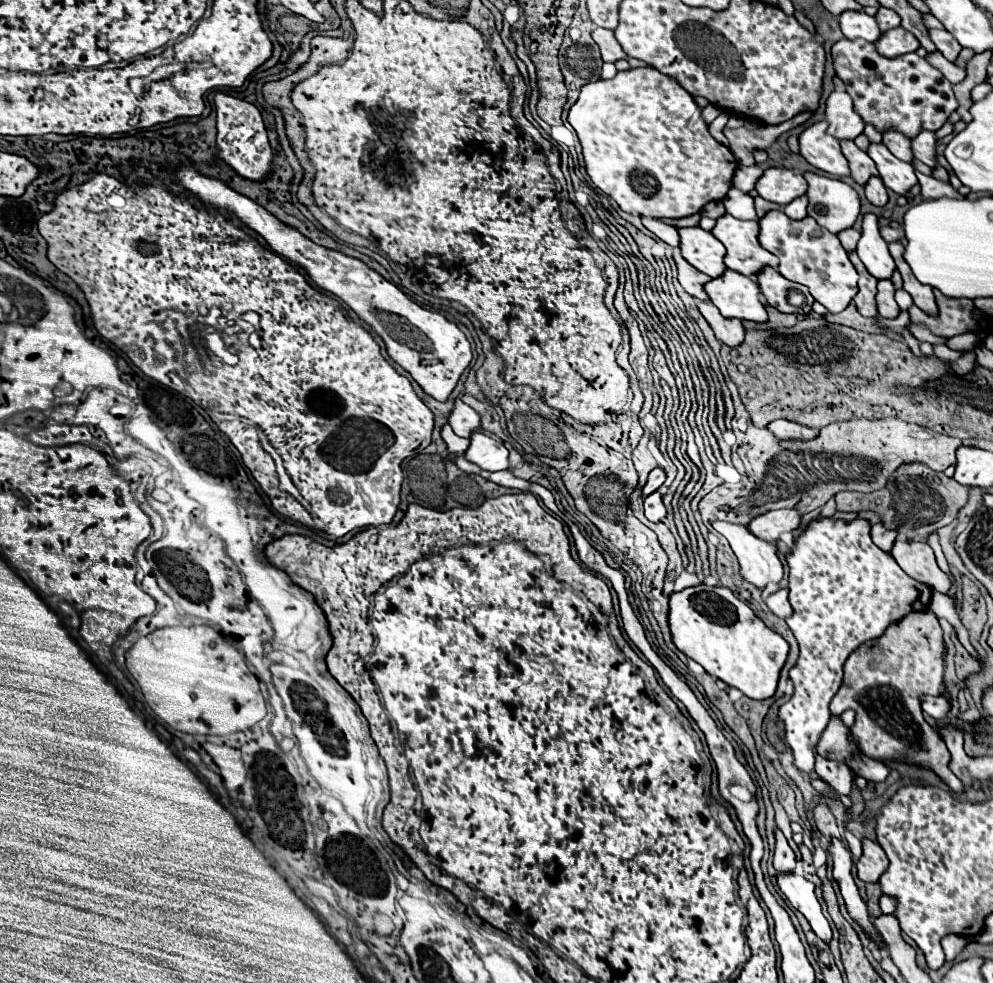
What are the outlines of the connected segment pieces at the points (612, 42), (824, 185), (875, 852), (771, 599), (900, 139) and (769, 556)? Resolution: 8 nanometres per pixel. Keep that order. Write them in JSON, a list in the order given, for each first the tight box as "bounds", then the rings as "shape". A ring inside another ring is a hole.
[{"bounds":[592,28,626,62],"shape":[[[596,28],[592,32],[592,38],[598,44],[604,62],[616,62],[620,58],[626,58],[626,52],[620,48],[620,44],[614,38],[614,32],[612,30],[608,30],[608,28]]]},{"bounds":[804,172,860,234],"shape":[[[804,172],[808,182],[808,216],[820,226],[838,234],[840,230],[852,228],[860,214],[860,200],[852,186],[838,178],[822,176],[816,172]]]},{"bounds":[856,840,888,882],"shape":[[[864,840],[862,848],[864,848],[864,854],[856,864],[858,878],[862,882],[878,882],[880,880],[878,876],[882,876],[884,868],[888,868],[886,852],[872,840]]]},{"bounds":[766,588,792,620],"shape":[[[782,588],[782,590],[778,590],[776,594],[768,596],[766,604],[768,604],[768,608],[770,608],[778,618],[782,618],[782,620],[786,620],[786,618],[792,614],[792,606],[790,606],[790,602],[788,602],[788,588]]]},{"bounds":[882,130,912,162],"shape":[[[884,130],[884,140],[882,140],[886,146],[888,146],[888,150],[896,156],[896,158],[900,158],[900,160],[904,160],[904,162],[912,162],[912,150],[910,150],[910,140],[902,134],[902,132],[896,132],[896,130]]]},{"bounds":[712,522,784,590],"shape":[[[714,522],[712,526],[732,546],[740,562],[740,574],[746,582],[764,590],[768,584],[778,584],[782,580],[784,572],[774,544],[756,538],[746,526],[736,526],[728,522]]]}]

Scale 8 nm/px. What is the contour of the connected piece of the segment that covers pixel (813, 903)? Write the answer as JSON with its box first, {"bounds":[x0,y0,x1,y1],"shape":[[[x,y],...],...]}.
{"bounds":[776,872,832,942],"shape":[[[790,872],[790,874],[784,874],[784,876],[776,874],[776,878],[778,878],[778,886],[780,886],[782,894],[788,898],[790,906],[806,916],[812,930],[824,942],[830,942],[832,930],[830,930],[830,924],[824,918],[820,902],[818,902],[818,898],[814,894],[814,884],[810,880],[806,880],[804,876],[796,874],[796,872]]]}

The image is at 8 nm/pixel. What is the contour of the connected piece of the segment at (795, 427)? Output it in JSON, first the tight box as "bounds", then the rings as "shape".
{"bounds":[768,420,818,440],"shape":[[[774,420],[768,424],[768,430],[776,436],[776,440],[812,440],[818,436],[816,428],[806,428],[788,420]]]}

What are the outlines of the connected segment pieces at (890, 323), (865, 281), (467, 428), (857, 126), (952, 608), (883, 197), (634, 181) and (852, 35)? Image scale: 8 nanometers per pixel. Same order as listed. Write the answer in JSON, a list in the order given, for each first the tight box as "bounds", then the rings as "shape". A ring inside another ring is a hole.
[{"bounds":[876,311,910,334],"shape":[[[901,311],[899,316],[895,319],[884,319],[880,316],[876,317],[877,322],[889,327],[895,333],[900,334],[905,327],[910,324],[910,317],[908,311]]]},{"bounds":[848,250,878,318],"shape":[[[854,250],[848,252],[848,256],[850,256],[850,262],[854,264],[856,272],[860,274],[860,282],[858,282],[860,290],[854,296],[854,304],[856,304],[856,308],[858,308],[858,312],[862,316],[872,318],[872,316],[878,314],[876,312],[876,278],[864,268],[864,264],[860,262],[860,258],[858,258],[858,254]]]},{"bounds":[448,398,480,438],"shape":[[[456,398],[454,400],[454,410],[448,416],[448,424],[452,426],[452,430],[458,436],[470,438],[470,434],[480,428],[480,416],[470,406],[466,406],[460,398]]]},{"bounds":[826,90,864,140],"shape":[[[834,90],[828,96],[826,120],[830,124],[828,132],[832,132],[832,136],[836,136],[838,140],[854,140],[864,130],[864,120],[860,120],[860,114],[854,110],[852,98],[848,96],[848,92],[842,90]]]},{"bounds":[930,592,976,656],"shape":[[[934,592],[934,594],[932,594],[932,600],[930,600],[930,610],[932,610],[938,618],[946,618],[946,620],[956,628],[956,634],[958,634],[960,642],[964,644],[964,648],[966,648],[972,656],[976,656],[974,648],[972,648],[970,642],[968,642],[968,632],[964,630],[964,626],[962,626],[962,622],[960,622],[956,604],[958,604],[956,598],[952,598],[952,596],[948,596],[948,594]]]},{"bounds":[866,176,888,206],"shape":[[[878,176],[868,180],[868,184],[866,184],[866,198],[874,206],[886,206],[886,202],[888,202],[888,188],[884,186],[884,182]]]},{"bounds":[568,66,738,218],"shape":[[[642,66],[642,68],[630,68],[630,70],[622,70],[618,72],[614,78],[610,80],[596,80],[596,82],[588,82],[582,90],[580,96],[576,100],[576,104],[570,108],[568,112],[568,122],[572,124],[572,128],[576,130],[580,144],[582,144],[582,154],[584,154],[584,162],[586,162],[586,172],[590,176],[590,180],[594,182],[596,188],[600,188],[604,194],[608,194],[610,198],[614,198],[618,202],[618,206],[624,212],[630,214],[638,214],[638,216],[652,216],[652,218],[682,218],[682,216],[690,216],[696,214],[704,208],[704,204],[712,202],[712,200],[722,200],[728,190],[730,190],[730,180],[734,176],[734,170],[738,168],[738,160],[734,158],[734,154],[720,142],[716,142],[710,132],[708,132],[708,124],[702,120],[700,116],[700,106],[694,102],[692,94],[686,92],[678,80],[672,80],[668,76],[664,76],[662,72],[658,72],[652,66]]]},{"bounds":[838,10,880,42],"shape":[[[848,10],[848,12],[842,12],[838,16],[838,22],[840,22],[840,30],[842,34],[848,38],[848,40],[856,40],[856,38],[862,38],[866,42],[876,42],[880,38],[880,30],[878,30],[878,24],[872,16],[868,16],[866,12],[854,12],[854,10]]]}]

